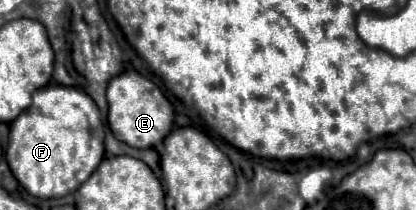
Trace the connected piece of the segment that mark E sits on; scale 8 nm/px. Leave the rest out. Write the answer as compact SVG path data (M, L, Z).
M129 70L115 76L107 88L107 102L109 102L109 126L117 140L133 146L133 148L155 148L165 140L165 136L173 128L173 106L163 96L159 86L151 80L143 78L139 72Z

